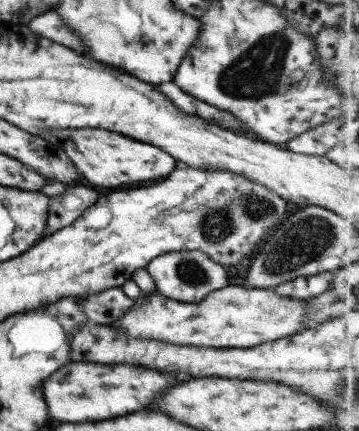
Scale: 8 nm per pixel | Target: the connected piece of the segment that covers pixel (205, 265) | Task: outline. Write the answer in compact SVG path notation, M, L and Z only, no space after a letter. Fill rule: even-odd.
M178 250L155 256L146 266L155 290L178 302L200 302L206 294L226 286L226 269L198 250Z

